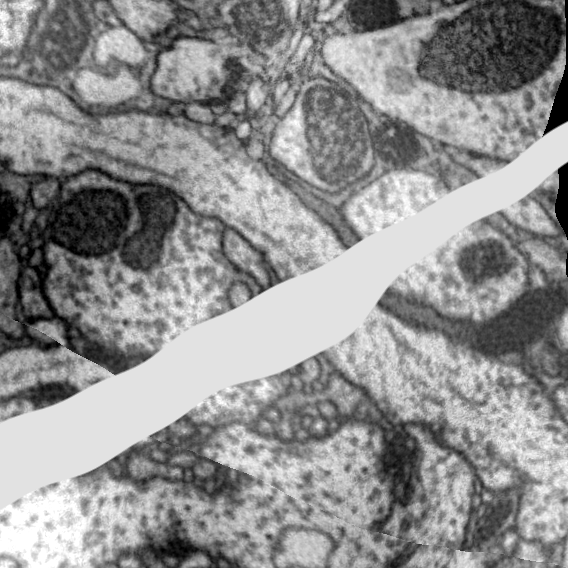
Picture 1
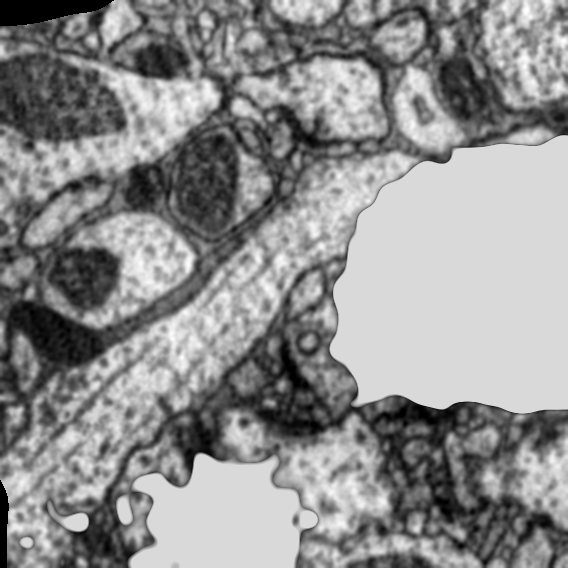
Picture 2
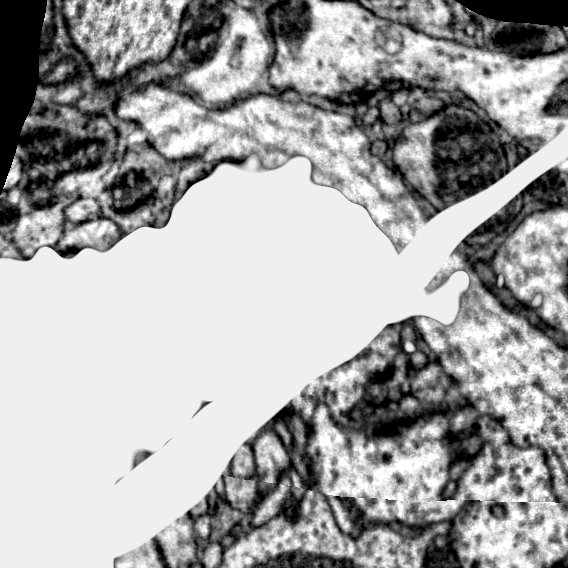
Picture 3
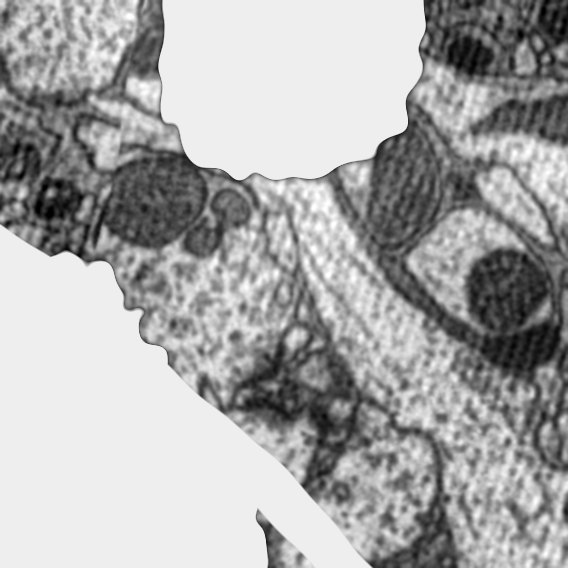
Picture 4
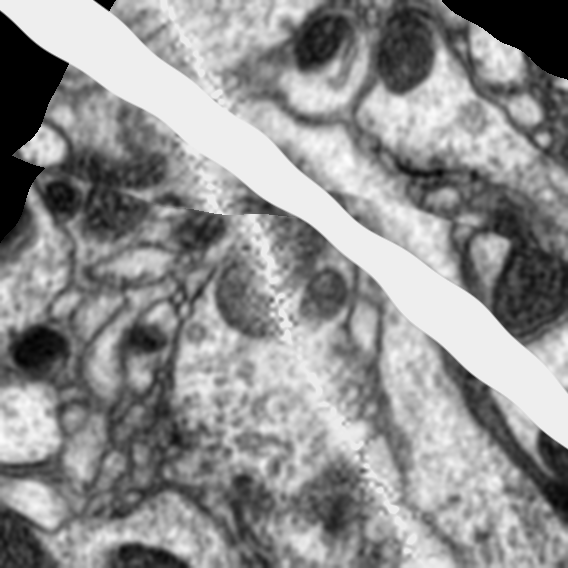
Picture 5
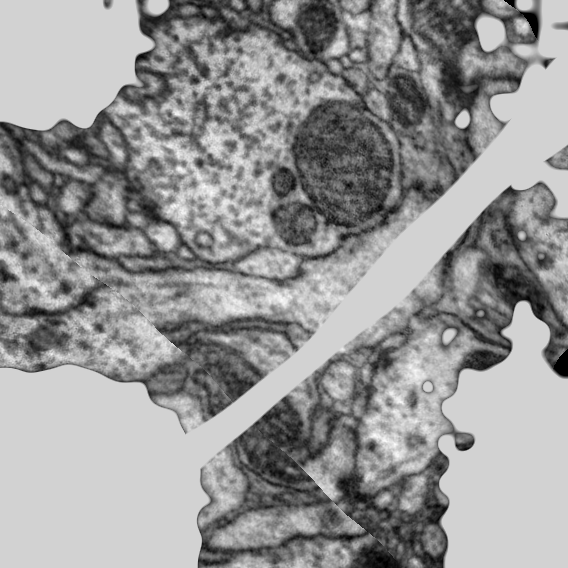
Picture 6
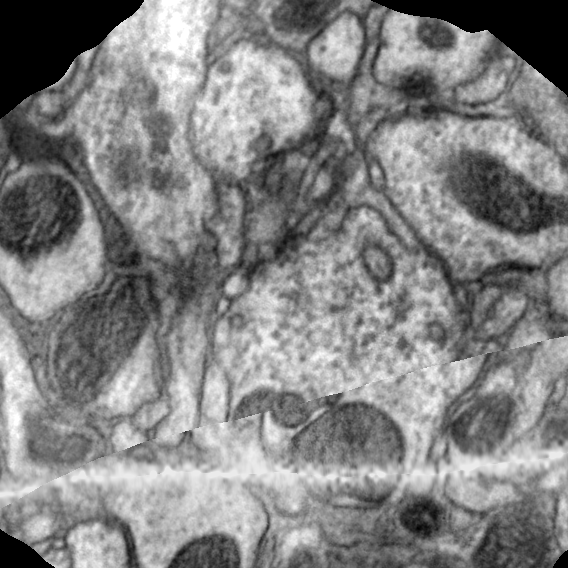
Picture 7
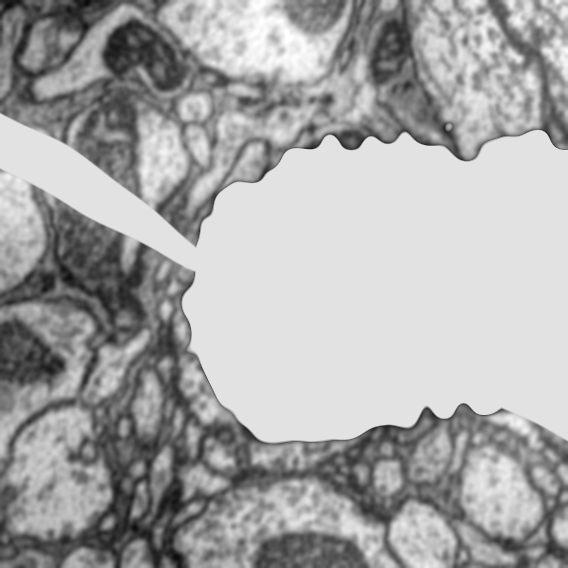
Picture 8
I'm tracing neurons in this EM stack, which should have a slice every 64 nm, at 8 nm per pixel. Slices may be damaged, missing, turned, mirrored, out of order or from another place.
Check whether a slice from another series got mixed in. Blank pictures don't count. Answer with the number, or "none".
none

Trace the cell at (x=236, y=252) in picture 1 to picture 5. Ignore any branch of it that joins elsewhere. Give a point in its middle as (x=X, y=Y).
(x=362, y=328)

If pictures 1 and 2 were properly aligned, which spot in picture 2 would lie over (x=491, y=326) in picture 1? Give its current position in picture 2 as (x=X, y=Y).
(x=87, y=330)

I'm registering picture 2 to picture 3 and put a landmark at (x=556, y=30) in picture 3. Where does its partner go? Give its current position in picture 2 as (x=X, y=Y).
(x=124, y=49)

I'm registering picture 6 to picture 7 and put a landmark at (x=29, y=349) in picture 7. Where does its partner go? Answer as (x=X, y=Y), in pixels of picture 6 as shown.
(x=273, y=504)

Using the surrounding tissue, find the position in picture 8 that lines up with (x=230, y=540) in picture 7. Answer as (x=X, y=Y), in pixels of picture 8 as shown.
(x=313, y=32)

